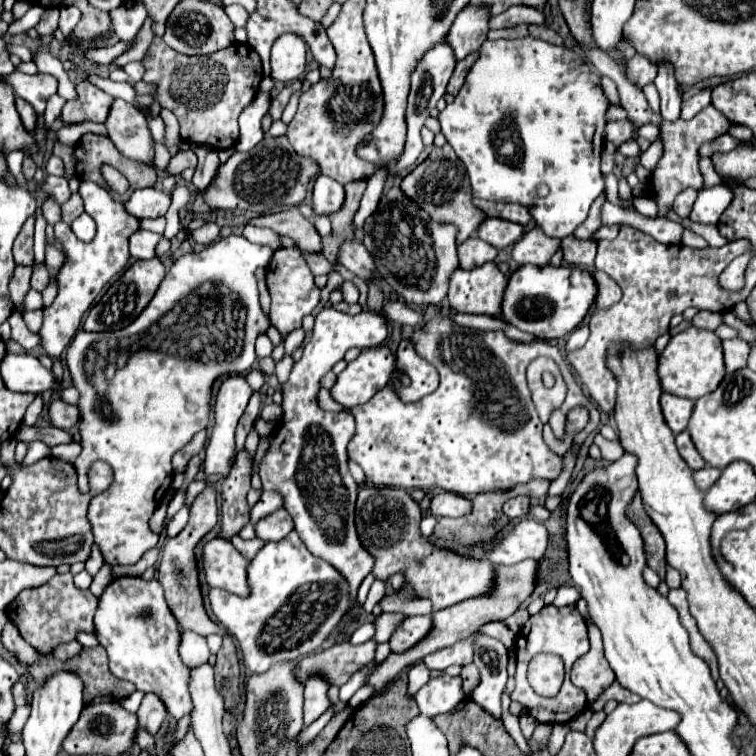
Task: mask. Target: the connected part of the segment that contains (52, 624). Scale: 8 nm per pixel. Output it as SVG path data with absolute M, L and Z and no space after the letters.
M56 574L40 588L22 590L6 614L12 624L16 624L20 636L40 654L52 654L58 644L72 642L80 632L94 634L94 612L98 608L98 598L90 590L78 590L72 584L72 574Z

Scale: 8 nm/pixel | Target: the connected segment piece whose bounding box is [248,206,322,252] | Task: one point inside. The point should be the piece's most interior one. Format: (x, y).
(291, 223)

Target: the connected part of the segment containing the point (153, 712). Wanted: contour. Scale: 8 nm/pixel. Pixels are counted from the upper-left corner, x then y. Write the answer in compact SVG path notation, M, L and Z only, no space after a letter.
M154 692L146 694L138 708L138 724L148 728L150 734L156 734L166 718L168 718L168 710L166 710L164 702L158 698L158 694L154 694Z

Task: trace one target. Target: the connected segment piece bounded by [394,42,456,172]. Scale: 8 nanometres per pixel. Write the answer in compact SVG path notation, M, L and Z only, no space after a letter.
M440 42L436 44L436 48L430 50L430 54L424 54L420 66L416 68L416 72L412 74L412 88L410 88L410 96L408 96L408 110L406 110L406 122L408 122L408 140L406 140L406 148L404 148L404 154L402 158L398 160L398 164L394 166L394 172L410 166L416 162L416 158L420 156L424 144L422 144L422 136L420 136L420 130L426 122L426 118L430 116L430 110L436 106L436 102L444 96L446 92L446 84L454 72L454 66L456 66L456 60L452 58L452 50L448 50L446 42Z

